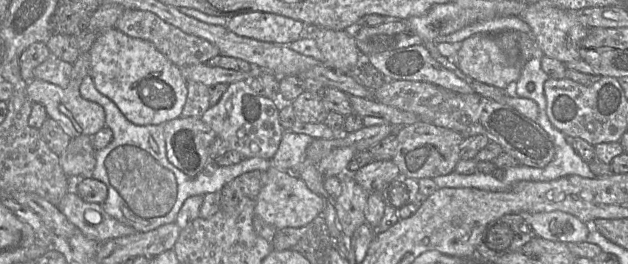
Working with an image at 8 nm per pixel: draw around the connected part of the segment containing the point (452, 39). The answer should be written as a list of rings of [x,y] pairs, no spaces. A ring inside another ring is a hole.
[[[496,16],[494,18],[475,22],[448,36],[440,37],[436,40],[436,43],[445,42],[450,44],[460,44],[465,39],[474,36],[478,33],[499,34],[504,31],[528,32],[529,28],[529,25],[519,17]]]

